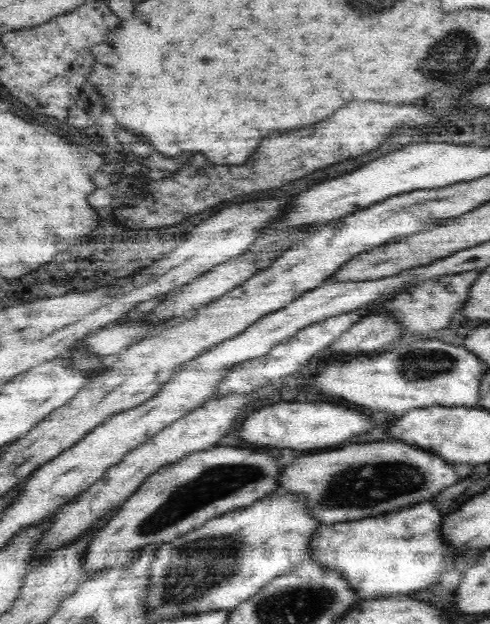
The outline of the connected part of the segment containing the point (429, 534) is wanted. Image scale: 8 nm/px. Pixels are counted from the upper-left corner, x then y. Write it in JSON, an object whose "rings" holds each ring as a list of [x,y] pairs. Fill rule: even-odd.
{"rings":[[[431,501],[411,508],[335,524],[323,524],[311,539],[309,557],[325,568],[343,573],[355,587],[355,597],[411,593],[439,583],[443,573],[455,569],[455,555],[441,536],[445,514]]]}

